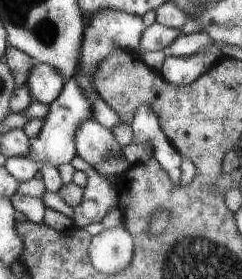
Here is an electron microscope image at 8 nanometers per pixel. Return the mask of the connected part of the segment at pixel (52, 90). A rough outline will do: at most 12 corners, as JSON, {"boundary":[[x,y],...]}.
{"boundary":[[36,63],[27,82],[32,101],[49,105],[65,88],[62,73]]}

